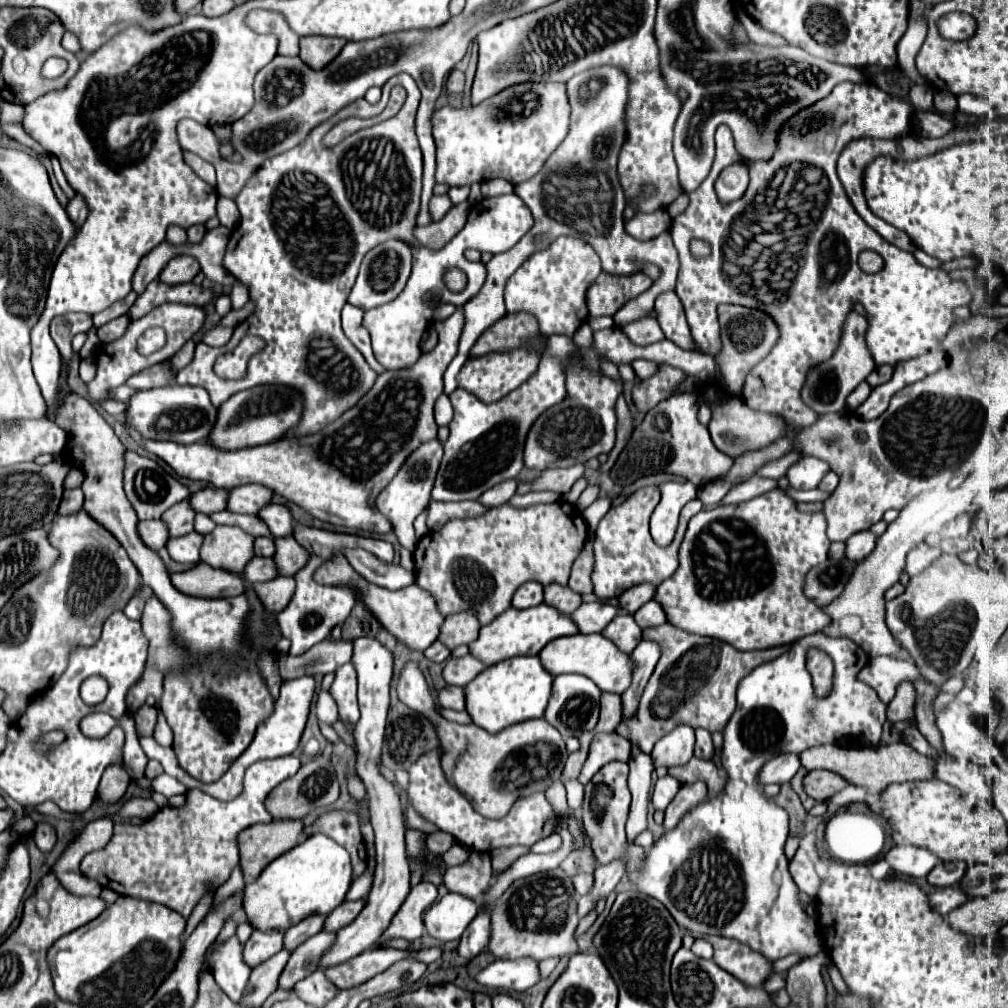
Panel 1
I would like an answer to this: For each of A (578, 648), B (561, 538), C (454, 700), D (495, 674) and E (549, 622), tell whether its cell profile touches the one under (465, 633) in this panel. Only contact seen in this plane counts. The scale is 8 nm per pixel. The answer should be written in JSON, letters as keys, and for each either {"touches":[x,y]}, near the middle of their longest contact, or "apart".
{"A":"apart","B":{"touches":[468,612]},"C":"apart","D":"apart","E":{"touches":[476,637]}}

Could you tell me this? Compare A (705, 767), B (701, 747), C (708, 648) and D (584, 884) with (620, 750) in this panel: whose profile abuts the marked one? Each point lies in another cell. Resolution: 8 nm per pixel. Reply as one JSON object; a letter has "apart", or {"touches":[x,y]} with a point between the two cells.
{"A":"apart","B":"apart","C":{"touches":[624,736]},"D":"apart"}

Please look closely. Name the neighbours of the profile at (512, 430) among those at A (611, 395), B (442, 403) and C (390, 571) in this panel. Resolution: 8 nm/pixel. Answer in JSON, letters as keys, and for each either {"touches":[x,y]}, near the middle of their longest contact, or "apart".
{"A":{"touches":[546,409]},"B":{"touches":[452,408]},"C":"apart"}

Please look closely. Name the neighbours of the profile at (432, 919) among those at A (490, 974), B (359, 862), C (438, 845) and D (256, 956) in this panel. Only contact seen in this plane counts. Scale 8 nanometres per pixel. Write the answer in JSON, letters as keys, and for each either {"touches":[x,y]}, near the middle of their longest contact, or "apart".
{"A":"apart","B":"apart","C":"apart","D":"apart"}

